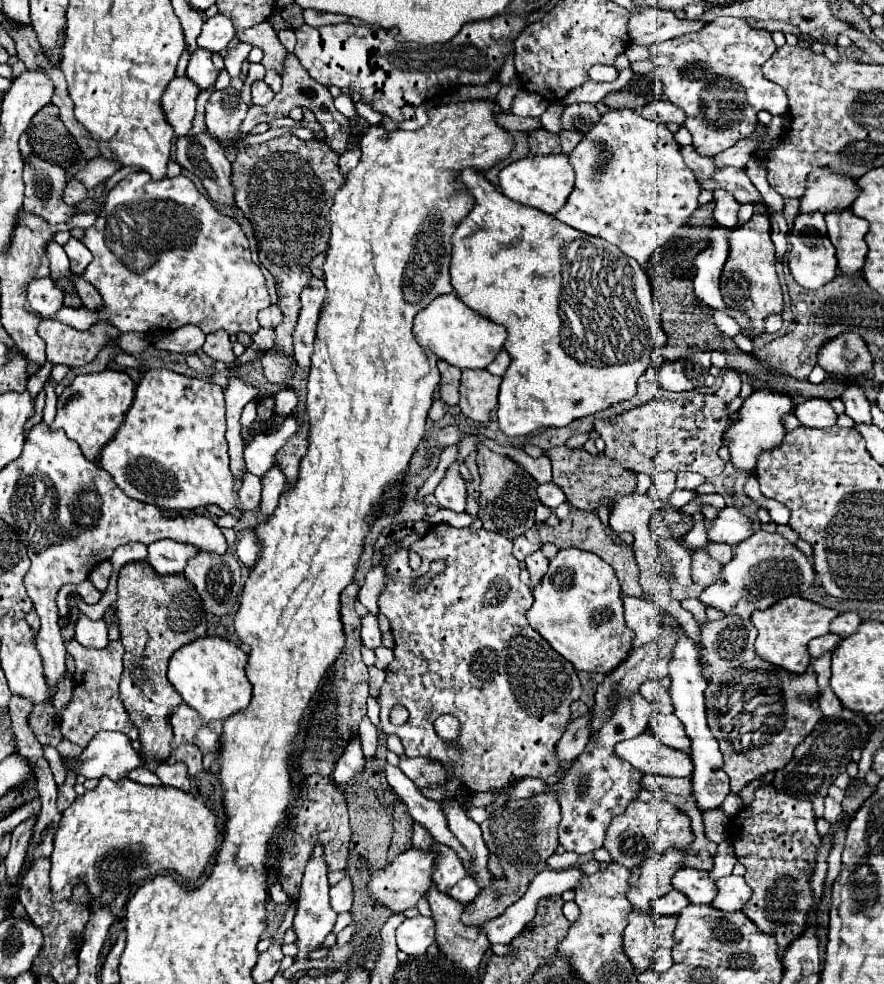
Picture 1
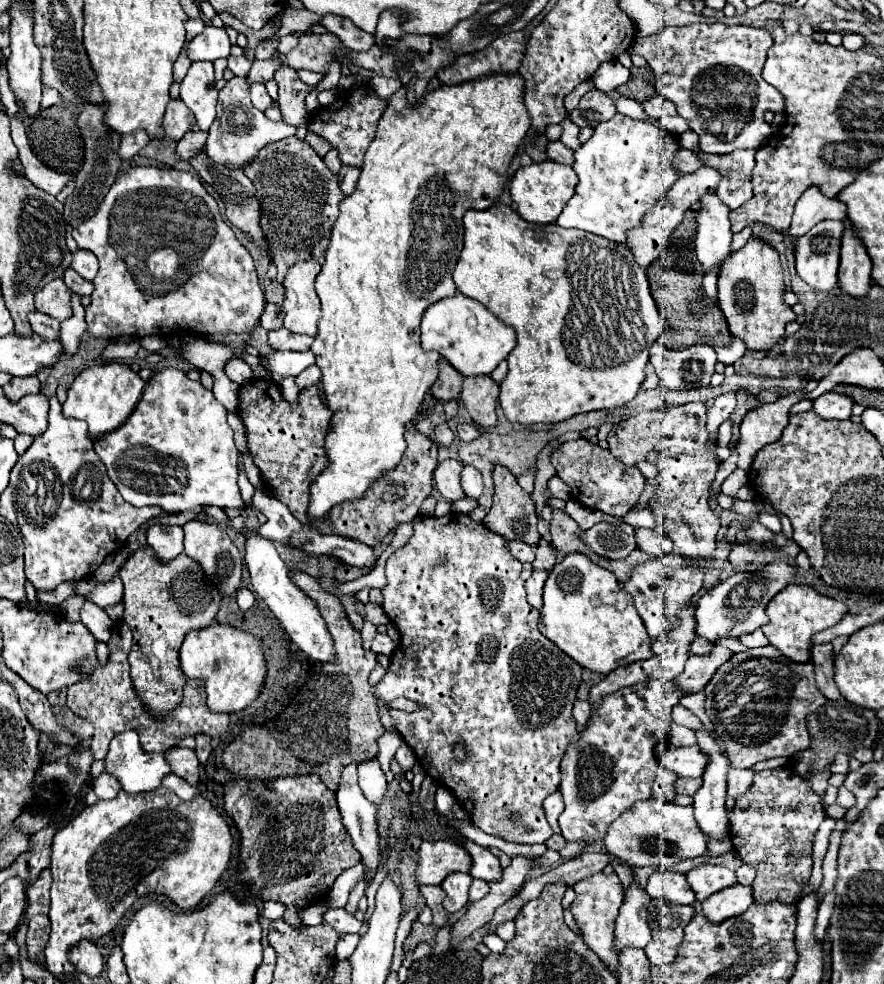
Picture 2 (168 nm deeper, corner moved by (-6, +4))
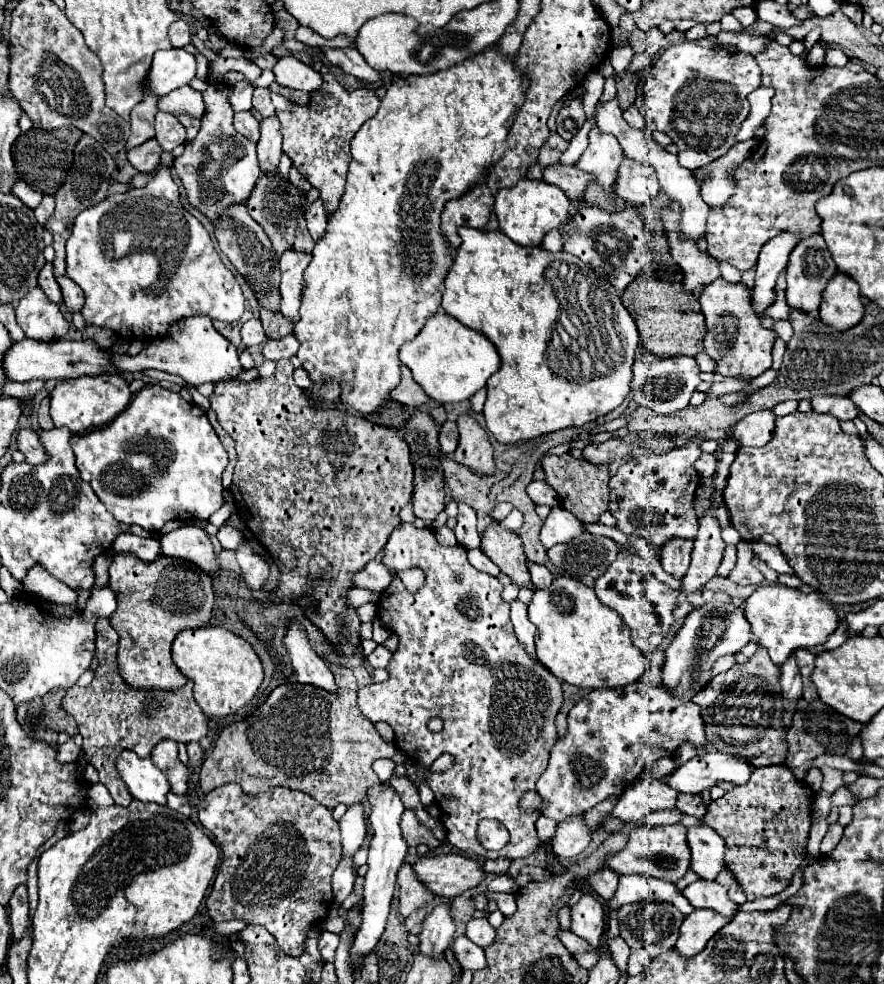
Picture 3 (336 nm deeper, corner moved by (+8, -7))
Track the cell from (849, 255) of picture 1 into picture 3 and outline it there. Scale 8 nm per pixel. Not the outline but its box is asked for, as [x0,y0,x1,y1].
[819,273,865,331]

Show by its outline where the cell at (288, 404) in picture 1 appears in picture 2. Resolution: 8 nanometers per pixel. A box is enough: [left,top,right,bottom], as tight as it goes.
[295,364,321,388]

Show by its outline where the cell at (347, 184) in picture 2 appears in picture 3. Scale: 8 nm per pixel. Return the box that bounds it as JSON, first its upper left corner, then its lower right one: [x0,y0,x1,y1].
[305,199,327,241]

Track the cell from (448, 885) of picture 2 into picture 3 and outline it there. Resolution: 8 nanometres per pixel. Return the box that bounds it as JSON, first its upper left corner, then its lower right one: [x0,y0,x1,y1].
[419,905,455,959]

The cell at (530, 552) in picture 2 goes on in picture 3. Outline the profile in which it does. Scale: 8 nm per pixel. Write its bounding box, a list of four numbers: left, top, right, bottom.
[467,549,501,575]

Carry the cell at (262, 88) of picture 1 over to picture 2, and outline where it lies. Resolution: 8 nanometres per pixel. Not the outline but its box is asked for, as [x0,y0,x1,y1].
[251,84,271,112]

